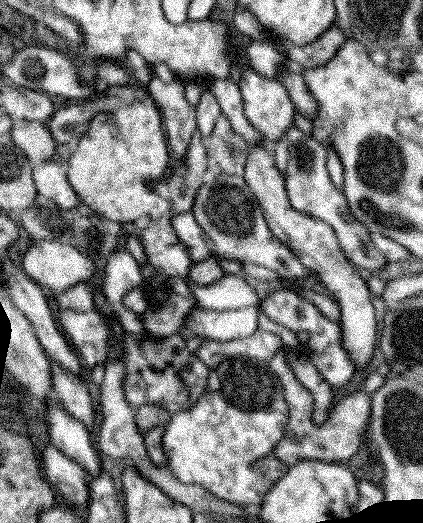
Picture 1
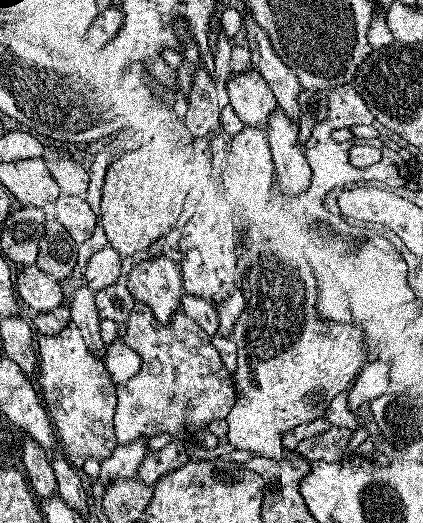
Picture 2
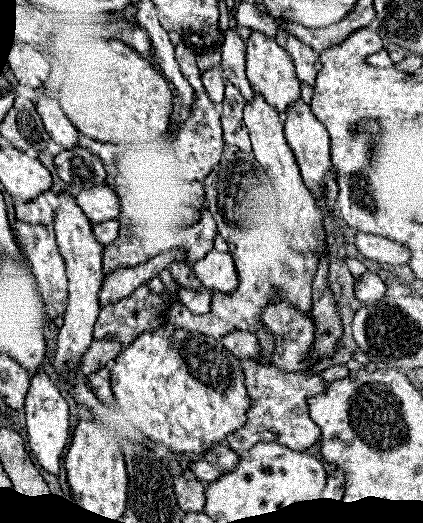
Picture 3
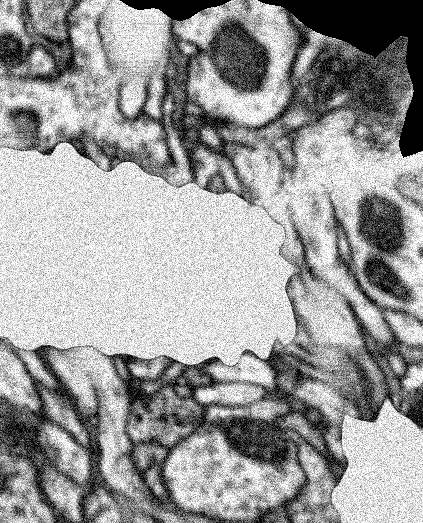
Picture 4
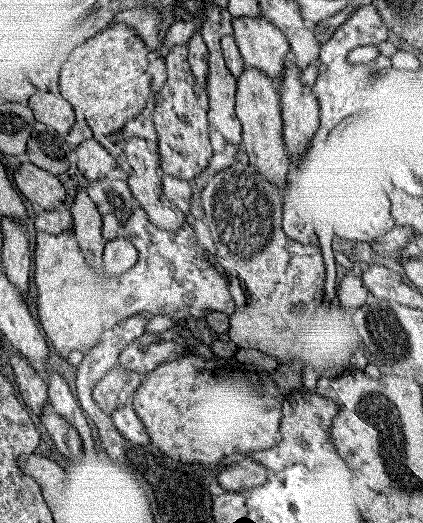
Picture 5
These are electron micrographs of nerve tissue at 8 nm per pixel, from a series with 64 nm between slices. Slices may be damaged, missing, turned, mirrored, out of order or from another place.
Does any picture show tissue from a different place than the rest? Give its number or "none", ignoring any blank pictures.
none

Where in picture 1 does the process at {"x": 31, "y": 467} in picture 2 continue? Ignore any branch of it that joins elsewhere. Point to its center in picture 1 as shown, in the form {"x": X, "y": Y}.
{"x": 70, "y": 478}

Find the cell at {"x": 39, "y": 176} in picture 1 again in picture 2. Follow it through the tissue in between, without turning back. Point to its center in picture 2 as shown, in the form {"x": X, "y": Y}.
{"x": 103, "y": 267}

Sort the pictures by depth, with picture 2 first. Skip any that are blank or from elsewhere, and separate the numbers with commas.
2, 5, 3, 4, 1

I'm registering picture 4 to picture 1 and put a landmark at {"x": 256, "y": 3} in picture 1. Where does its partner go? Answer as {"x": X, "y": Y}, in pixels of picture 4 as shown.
{"x": 209, "y": 98}

